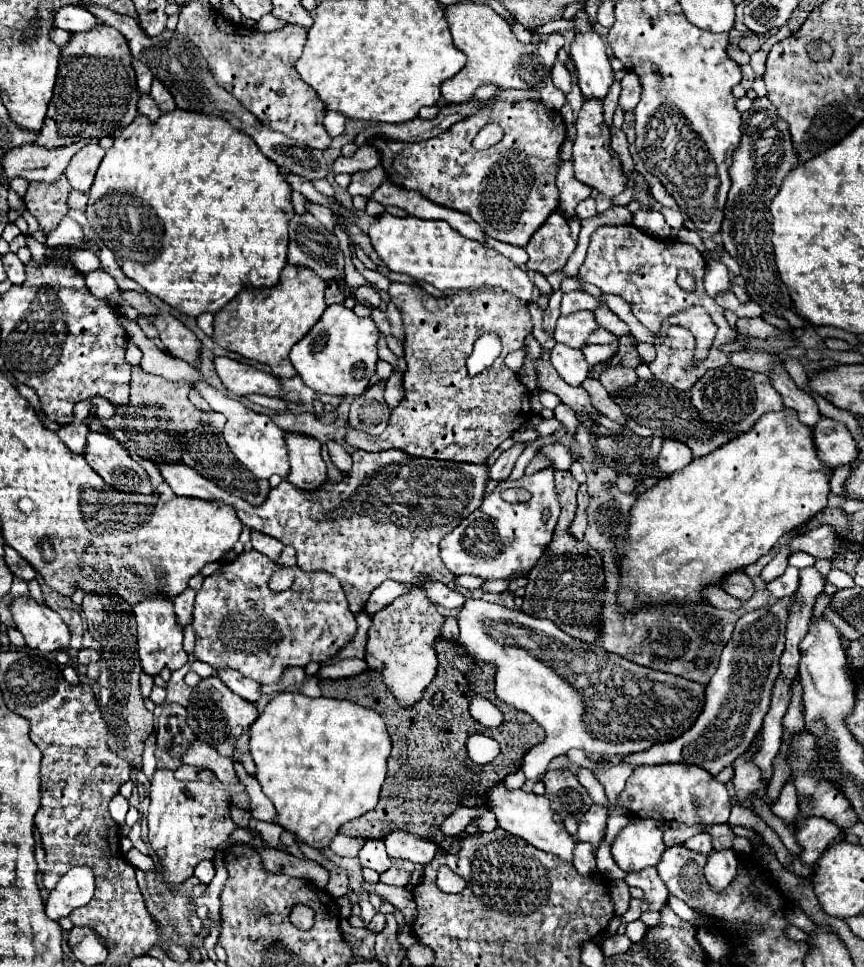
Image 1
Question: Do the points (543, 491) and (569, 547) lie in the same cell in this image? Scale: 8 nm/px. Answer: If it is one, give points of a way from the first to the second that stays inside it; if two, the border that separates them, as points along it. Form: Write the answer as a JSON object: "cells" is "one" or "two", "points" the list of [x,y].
{"cells":"two","points":[[528,574],[552,542],[561,513],[559,495],[555,486],[555,477],[552,469]]}

